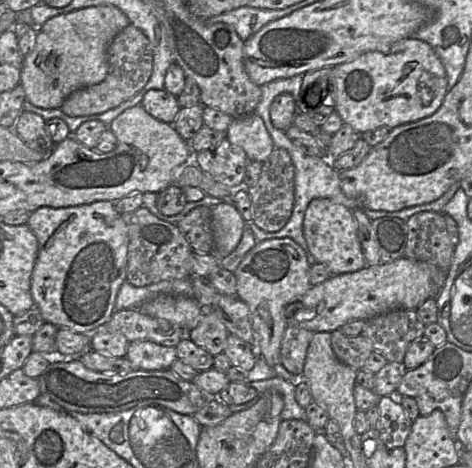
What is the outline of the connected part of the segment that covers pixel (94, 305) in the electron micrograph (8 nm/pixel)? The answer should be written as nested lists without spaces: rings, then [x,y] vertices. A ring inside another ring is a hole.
[[[108,201],[63,208],[40,207],[30,213],[26,225],[35,234],[39,244],[37,260],[31,276],[31,295],[35,307],[40,311],[45,323],[51,323],[59,329],[69,329],[75,333],[92,334],[99,326],[106,324],[111,319],[113,313],[116,311],[115,302],[118,291],[126,281],[129,237],[122,214],[117,210],[115,203]]]

